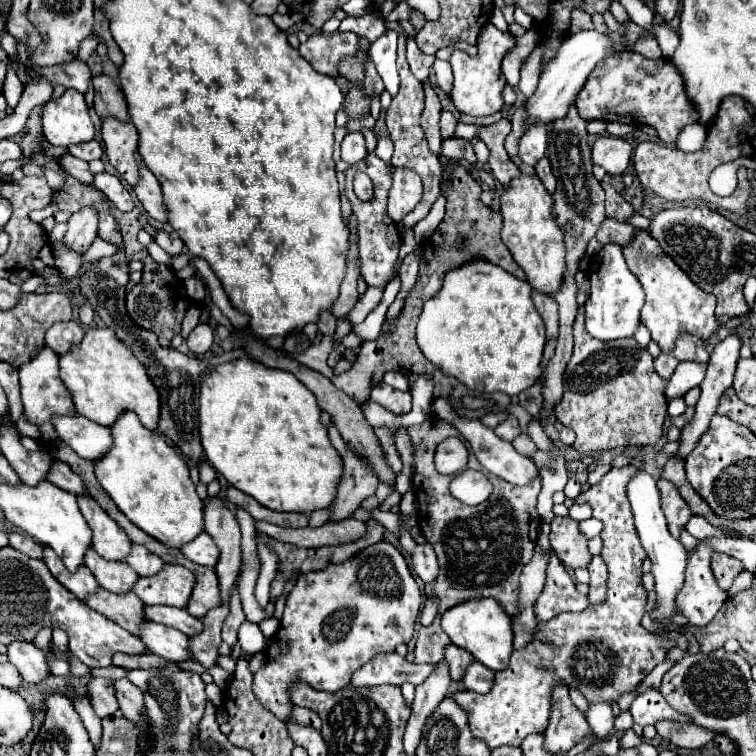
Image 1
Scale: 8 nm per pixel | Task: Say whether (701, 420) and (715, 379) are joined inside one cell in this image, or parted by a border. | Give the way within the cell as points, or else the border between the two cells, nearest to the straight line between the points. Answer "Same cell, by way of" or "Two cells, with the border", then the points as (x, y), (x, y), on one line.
Same cell, by way of (710, 400)

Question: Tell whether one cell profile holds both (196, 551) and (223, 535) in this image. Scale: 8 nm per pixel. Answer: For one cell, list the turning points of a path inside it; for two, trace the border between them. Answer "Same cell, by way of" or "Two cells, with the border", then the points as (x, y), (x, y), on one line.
Two cells, with the border (205, 532), (208, 533), (210, 537), (212, 537), (214, 543), (217, 543), (218, 549), (221, 551), (221, 559), (218, 561), (218, 564), (215, 568)

